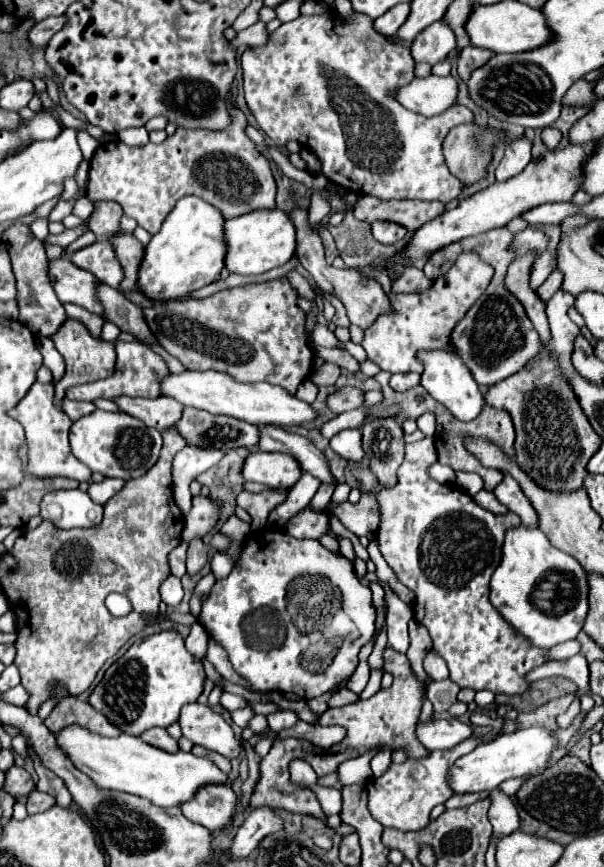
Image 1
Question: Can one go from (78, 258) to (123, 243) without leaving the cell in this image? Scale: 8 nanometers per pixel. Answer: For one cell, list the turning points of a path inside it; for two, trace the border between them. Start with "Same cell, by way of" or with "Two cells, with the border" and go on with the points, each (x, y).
Two cells, with the border (110, 239), (110, 242), (113, 244), (116, 256), (120, 261), (121, 269), (124, 271), (125, 274), (119, 289)

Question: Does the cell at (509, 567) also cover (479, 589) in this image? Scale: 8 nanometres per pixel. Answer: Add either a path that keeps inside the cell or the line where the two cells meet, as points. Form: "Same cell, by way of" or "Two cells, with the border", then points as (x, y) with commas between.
Two cells, with the border (513, 528), (508, 528), (506, 532), (504, 545), (502, 546), (502, 559), (490, 580), (490, 602), (502, 614), (505, 620)

